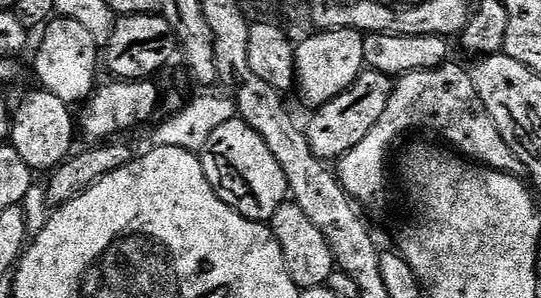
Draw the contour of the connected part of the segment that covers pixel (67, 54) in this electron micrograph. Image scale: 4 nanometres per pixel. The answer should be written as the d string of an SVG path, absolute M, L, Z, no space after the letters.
M66 16L50 20L43 35L45 37L37 48L37 76L41 79L40 87L66 102L88 101L98 83L99 47L95 38L81 23Z

